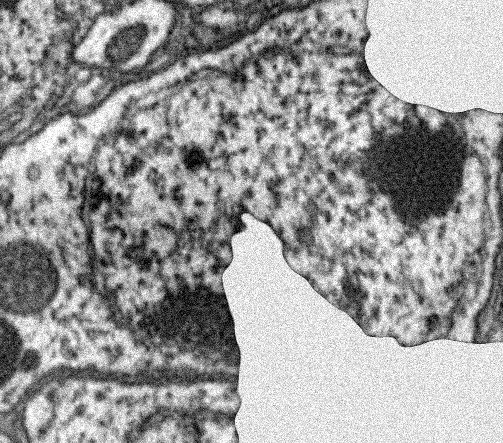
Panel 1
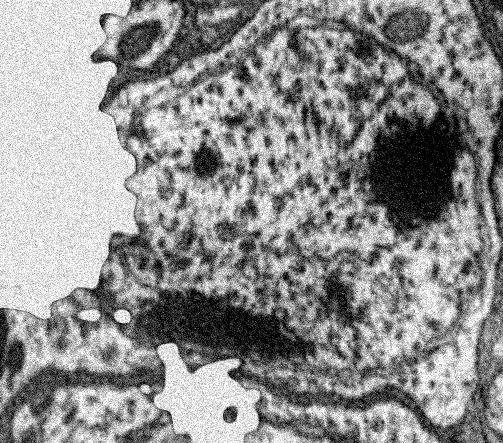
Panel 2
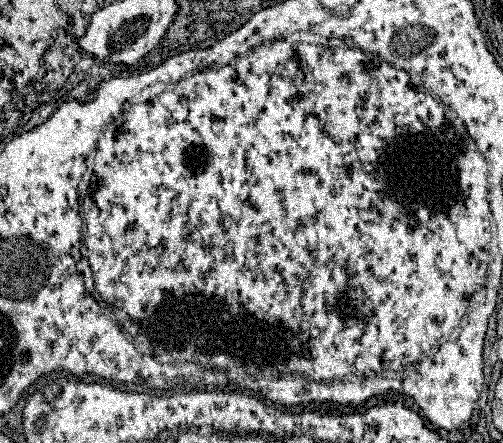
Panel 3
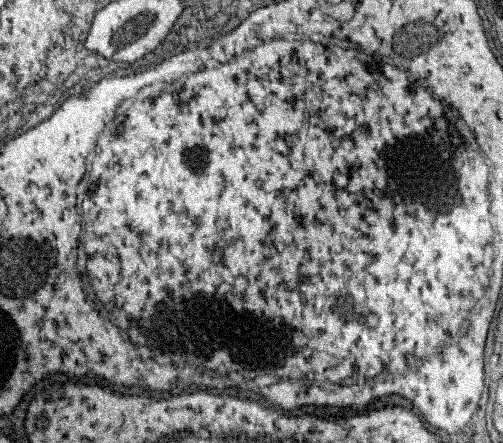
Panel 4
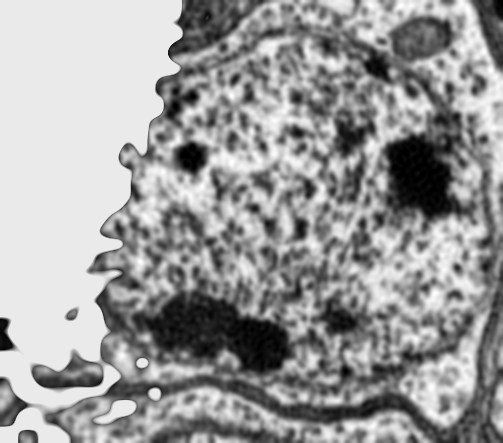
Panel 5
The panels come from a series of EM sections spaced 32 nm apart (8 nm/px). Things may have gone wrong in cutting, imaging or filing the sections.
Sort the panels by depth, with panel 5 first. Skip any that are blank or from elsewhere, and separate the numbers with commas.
5, 4, 3, 2, 1

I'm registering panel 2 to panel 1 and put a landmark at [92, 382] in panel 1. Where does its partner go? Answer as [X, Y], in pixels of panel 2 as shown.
[83, 386]

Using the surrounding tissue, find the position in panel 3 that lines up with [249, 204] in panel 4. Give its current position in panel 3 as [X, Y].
[249, 204]

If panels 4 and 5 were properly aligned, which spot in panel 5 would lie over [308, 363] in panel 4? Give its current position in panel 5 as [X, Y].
[301, 365]

